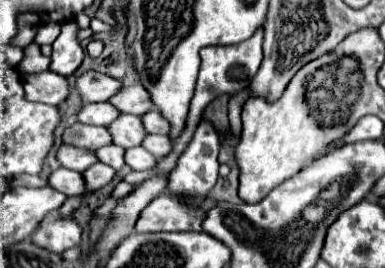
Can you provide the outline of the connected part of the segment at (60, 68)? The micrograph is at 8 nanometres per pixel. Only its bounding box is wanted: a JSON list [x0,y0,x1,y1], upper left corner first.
[51,21,83,77]

